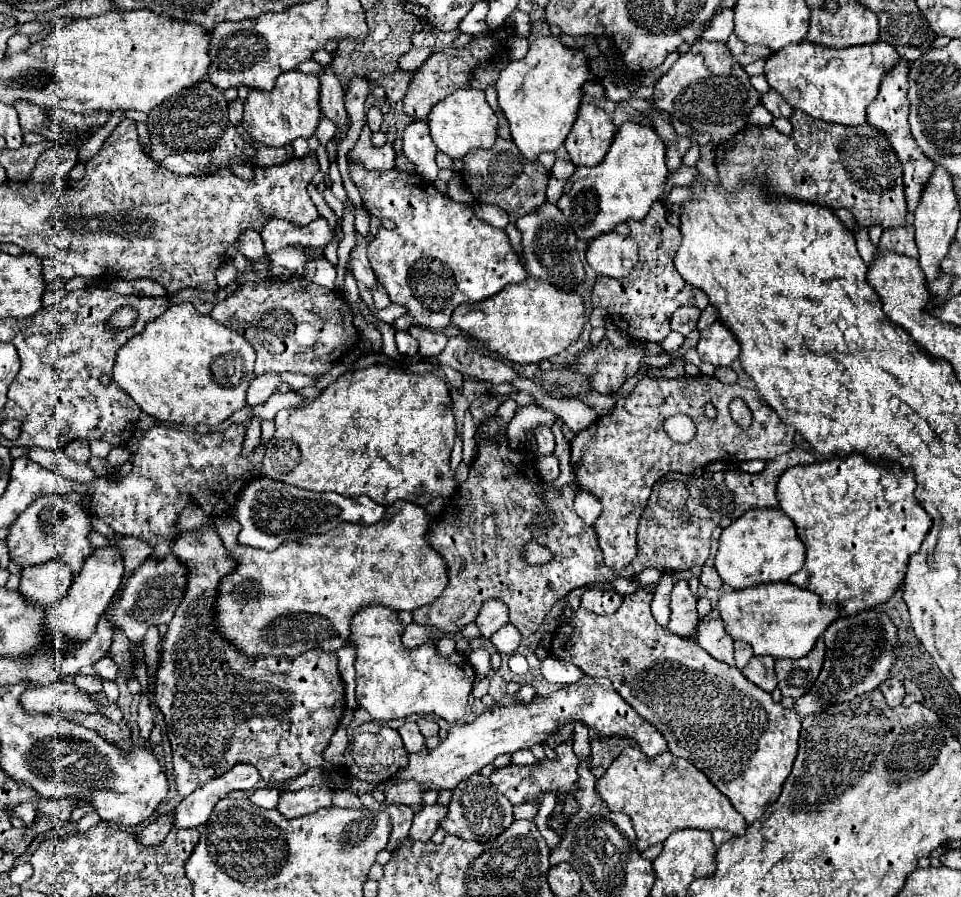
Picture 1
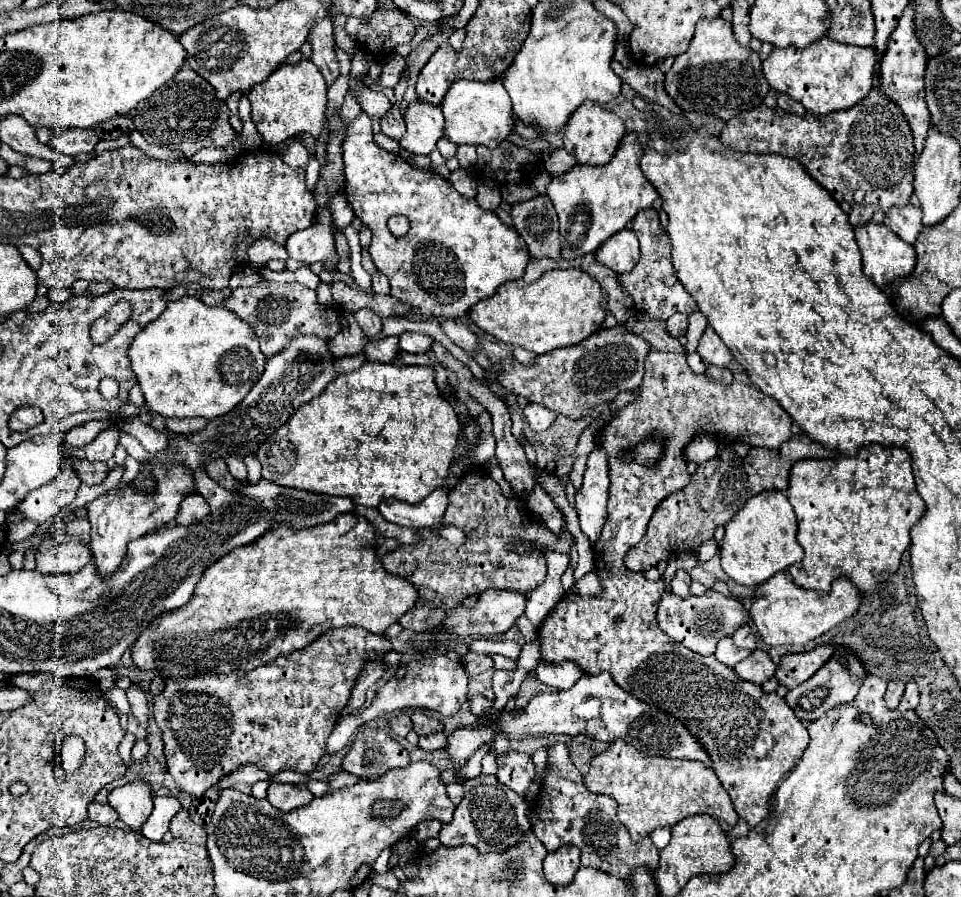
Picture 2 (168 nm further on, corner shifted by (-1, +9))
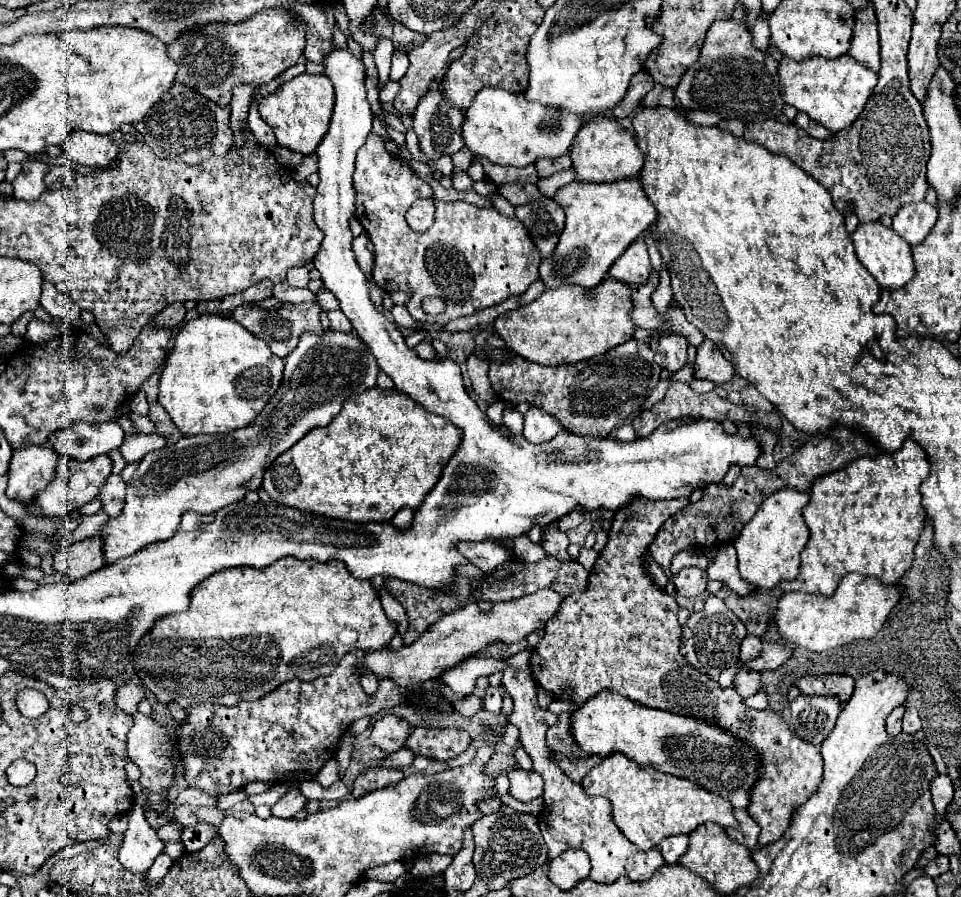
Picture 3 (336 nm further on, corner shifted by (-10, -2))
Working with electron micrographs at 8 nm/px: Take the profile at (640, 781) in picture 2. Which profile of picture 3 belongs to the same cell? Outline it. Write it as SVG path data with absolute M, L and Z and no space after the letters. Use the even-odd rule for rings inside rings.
M612 753L604 757L602 763L596 765L584 777L582 787L588 795L606 797L612 803L614 823L640 851L648 851L656 847L664 837L676 833L690 833L698 825L704 825L708 821L718 823L724 829L738 827L738 821L734 817L734 807L728 805L724 797L710 793L704 787L698 787L688 779L666 775L652 767L642 767L620 753Z

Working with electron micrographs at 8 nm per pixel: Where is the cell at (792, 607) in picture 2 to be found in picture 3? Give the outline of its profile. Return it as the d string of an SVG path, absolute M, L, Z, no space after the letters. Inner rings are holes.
M848 573L840 581L832 597L806 595L806 593L784 593L778 601L774 621L776 621L780 637L786 643L798 645L812 653L822 653L822 651L852 643L856 639L874 637L884 625L888 613L892 611L892 607L896 605L900 597L900 591L896 589L898 585L884 587L874 577L862 577L858 573Z

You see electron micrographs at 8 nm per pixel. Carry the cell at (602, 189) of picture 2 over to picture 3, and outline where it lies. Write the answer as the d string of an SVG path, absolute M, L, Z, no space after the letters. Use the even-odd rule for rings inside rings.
M638 177L614 183L574 181L562 187L552 199L562 205L566 213L566 227L556 251L540 263L540 279L548 289L564 283L596 287L628 245L656 223L656 207L652 207L650 199L644 195Z

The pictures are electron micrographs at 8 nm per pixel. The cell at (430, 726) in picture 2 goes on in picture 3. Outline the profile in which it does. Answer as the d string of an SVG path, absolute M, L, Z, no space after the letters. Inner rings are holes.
M416 727L406 741L406 747L412 749L416 755L448 761L466 751L470 741L470 735L462 729Z

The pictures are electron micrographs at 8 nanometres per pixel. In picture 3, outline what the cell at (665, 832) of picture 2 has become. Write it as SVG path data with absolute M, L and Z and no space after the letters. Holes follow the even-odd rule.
M672 835L664 841L660 841L660 845L658 845L666 863L678 863L678 859L684 855L686 847L688 847L688 835Z

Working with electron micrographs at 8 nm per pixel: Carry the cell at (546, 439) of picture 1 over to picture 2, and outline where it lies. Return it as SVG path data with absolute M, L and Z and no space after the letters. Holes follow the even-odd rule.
M529 402L529 404L523 408L523 418L525 418L525 422L529 424L531 430L535 430L535 432L543 432L543 430L547 430L547 428L555 422L557 412L545 408L543 404Z

